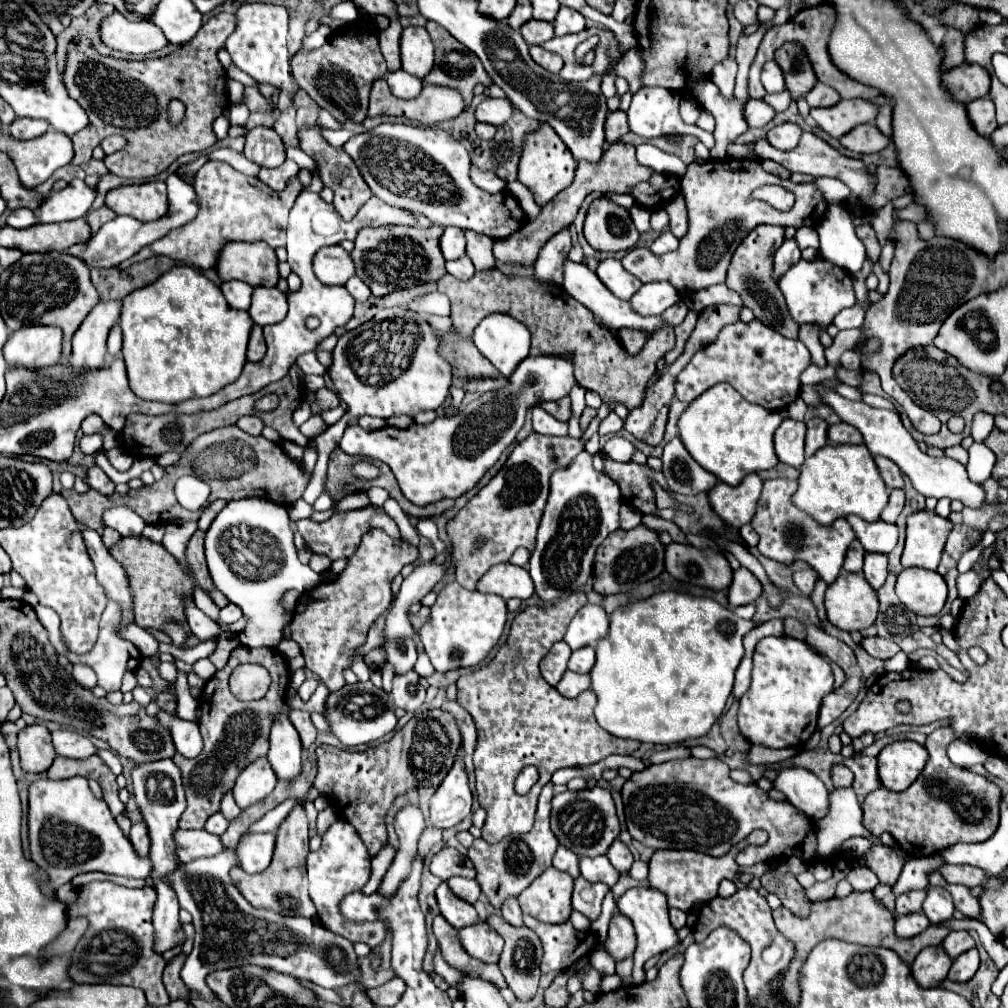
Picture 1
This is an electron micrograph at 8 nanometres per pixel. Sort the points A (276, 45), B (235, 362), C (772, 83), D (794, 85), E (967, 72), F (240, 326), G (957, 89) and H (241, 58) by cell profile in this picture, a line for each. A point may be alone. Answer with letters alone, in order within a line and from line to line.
A H
B F
C
D
E G

